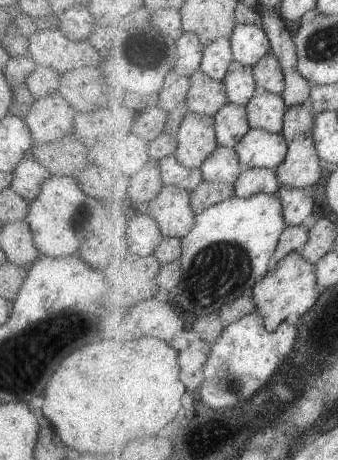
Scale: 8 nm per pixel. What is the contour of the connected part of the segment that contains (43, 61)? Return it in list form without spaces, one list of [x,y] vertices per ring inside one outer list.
[[[55,30],[31,34],[27,48],[37,66],[51,66],[55,72],[65,72],[73,66],[93,66],[99,60],[85,40],[71,42]]]

